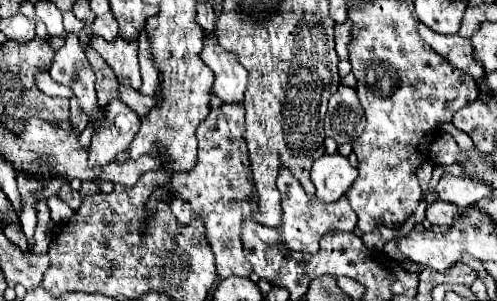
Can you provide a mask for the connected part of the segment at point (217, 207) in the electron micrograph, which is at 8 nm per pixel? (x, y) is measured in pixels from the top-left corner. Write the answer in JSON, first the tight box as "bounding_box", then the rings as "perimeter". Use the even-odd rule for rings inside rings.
{"bounding_box":[171,105,257,279],"perimeter":[[[221,105],[219,109],[211,109],[207,119],[197,129],[199,139],[199,155],[193,171],[185,175],[175,175],[173,187],[177,187],[177,195],[171,199],[171,211],[177,217],[179,223],[191,223],[197,215],[203,217],[205,229],[207,229],[207,241],[215,253],[217,259],[217,273],[221,279],[225,277],[249,277],[251,265],[243,253],[241,243],[241,221],[243,215],[253,215],[257,209],[257,191],[253,187],[251,171],[249,171],[249,157],[247,157],[247,145],[245,145],[245,109],[243,105]]]}

